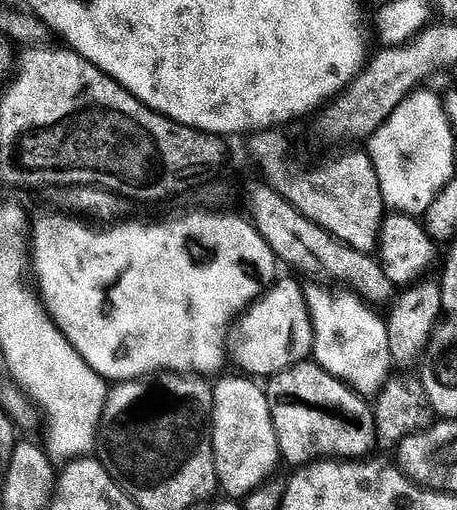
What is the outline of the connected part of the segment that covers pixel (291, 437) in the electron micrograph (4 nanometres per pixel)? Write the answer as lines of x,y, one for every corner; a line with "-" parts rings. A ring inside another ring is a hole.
290,398
284,402
273,402
270,406
272,424
278,437
278,453
281,461
290,468
301,468
319,460
362,460
376,442
376,432
346,428
340,424
342,404
304,404
302,398

